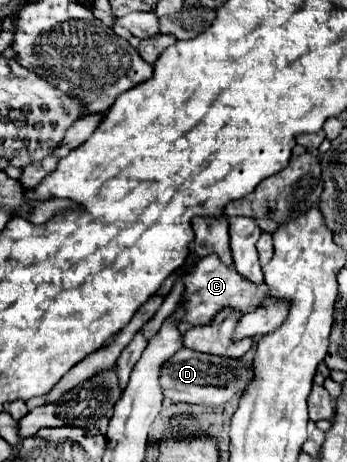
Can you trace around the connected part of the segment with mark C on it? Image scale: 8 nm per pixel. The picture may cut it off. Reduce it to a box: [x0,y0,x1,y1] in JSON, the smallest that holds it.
[183,253,269,325]

